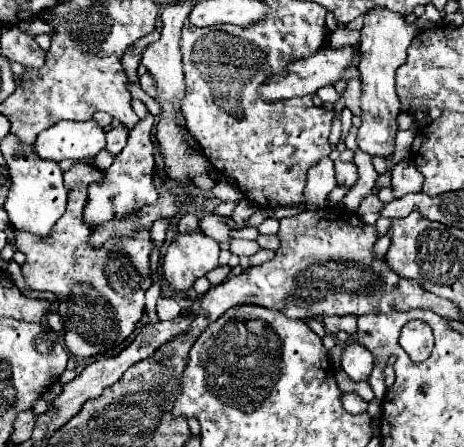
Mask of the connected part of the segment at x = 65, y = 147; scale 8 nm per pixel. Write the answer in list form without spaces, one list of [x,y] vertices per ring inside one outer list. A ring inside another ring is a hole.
[[[62,120],[38,134],[34,150],[44,160],[78,160],[84,156],[96,156],[106,146],[104,130],[94,122]]]

